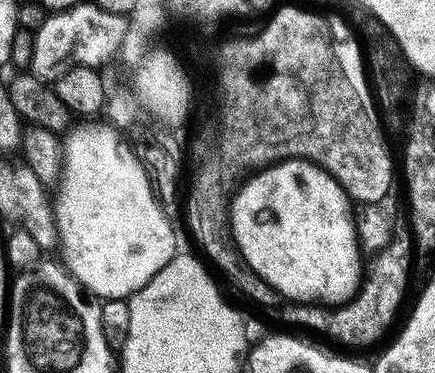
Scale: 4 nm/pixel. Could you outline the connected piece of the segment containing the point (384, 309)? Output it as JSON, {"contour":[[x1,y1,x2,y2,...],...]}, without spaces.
{"contour":[[399,275,393,283,381,283,381,285,377,285,377,279,373,285,372,279,366,276,356,296,338,307,314,307,309,303,285,303,280,306,279,313,287,324,298,325,301,329,310,329,311,332,318,333,319,336,326,337,329,341,338,341,339,344,346,345,349,349,369,349,376,341,384,342,390,336,389,328,392,327,393,320,396,319,397,312,400,311,401,304,405,301,405,292,408,291,409,285,411,285,411,275]]}

